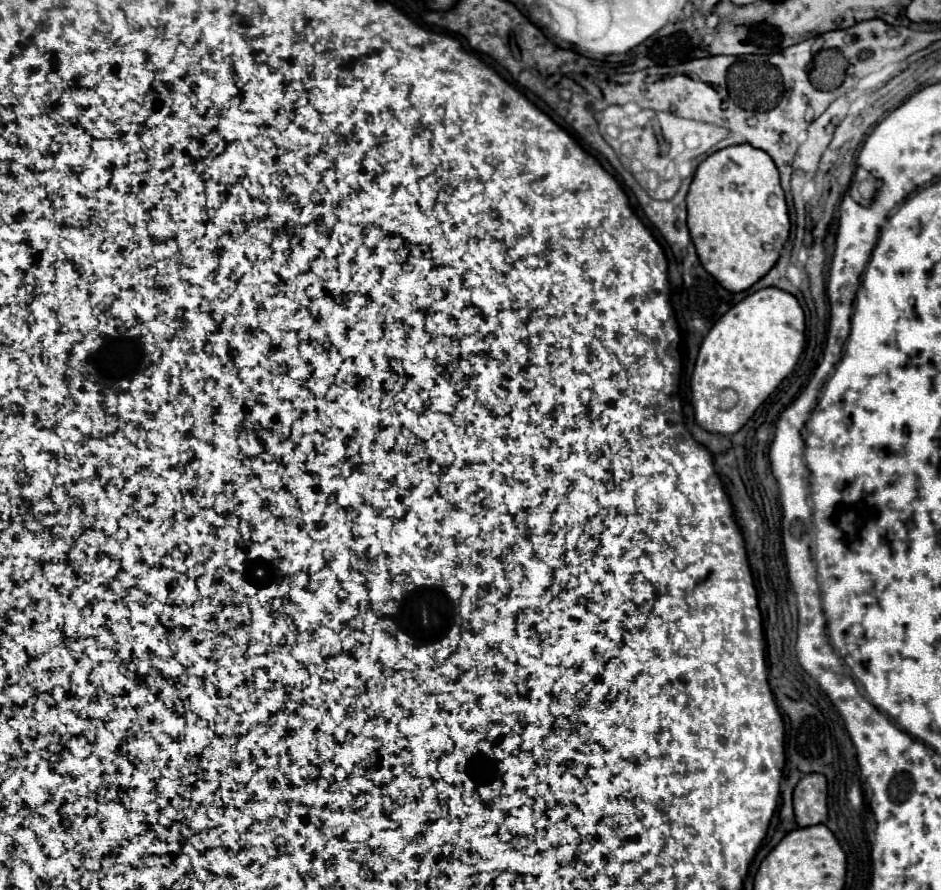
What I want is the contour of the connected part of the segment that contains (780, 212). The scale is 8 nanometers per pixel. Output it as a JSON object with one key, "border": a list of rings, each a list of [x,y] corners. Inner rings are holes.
{"border":[[[732,145],[706,157],[694,175],[686,197],[687,226],[696,245],[702,267],[728,291],[740,293],[750,289],[762,279],[778,261],[778,251],[766,251],[764,247],[782,247],[790,234],[790,219],[784,191],[780,187],[778,169],[768,153],[752,145]]]}

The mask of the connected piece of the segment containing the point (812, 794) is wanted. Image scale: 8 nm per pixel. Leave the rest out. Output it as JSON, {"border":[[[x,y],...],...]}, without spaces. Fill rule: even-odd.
{"border":[[[820,773],[804,775],[794,789],[794,815],[800,827],[820,825],[828,817],[826,779]]]}

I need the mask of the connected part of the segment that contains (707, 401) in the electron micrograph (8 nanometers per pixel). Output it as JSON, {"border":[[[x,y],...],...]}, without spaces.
{"border":[[[766,287],[760,289],[738,305],[734,305],[704,337],[696,367],[690,379],[692,405],[696,411],[696,423],[720,435],[734,435],[744,427],[744,423],[754,415],[754,411],[772,395],[772,391],[782,383],[782,379],[796,367],[804,349],[804,311],[798,299],[782,289]]]}

